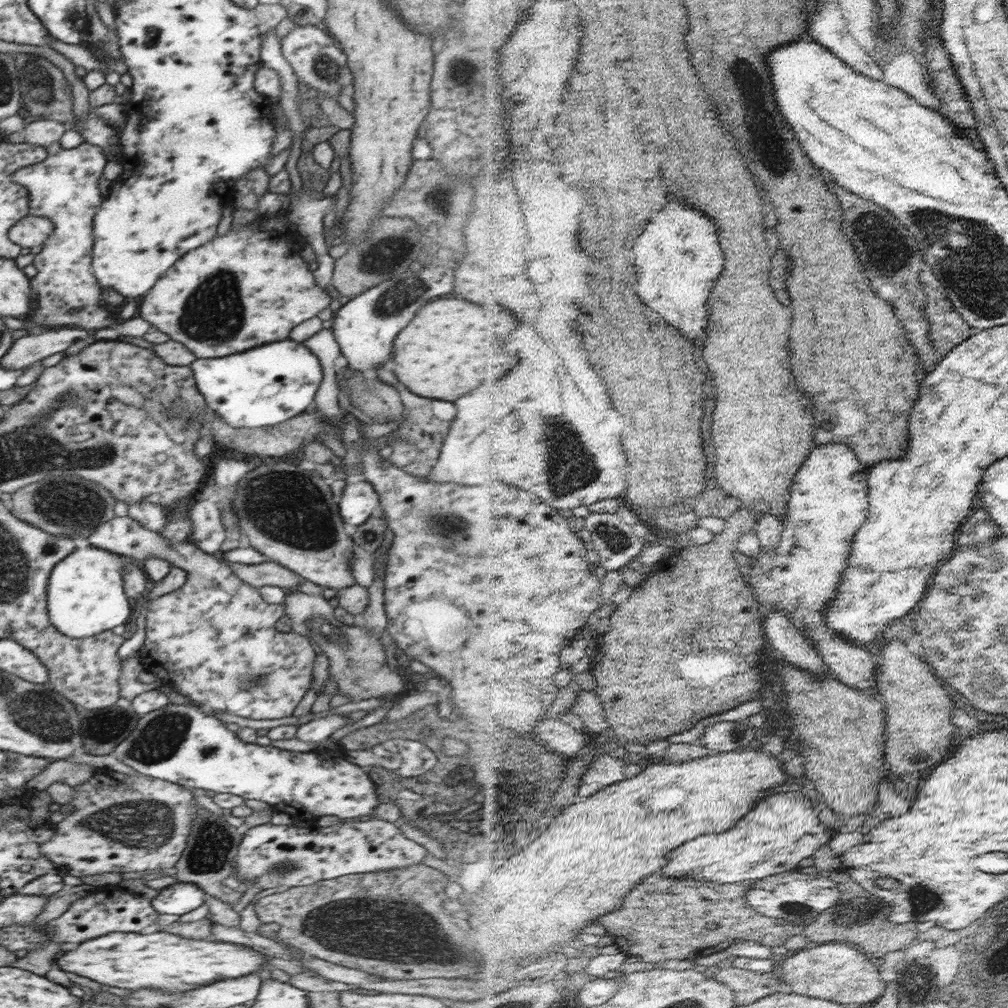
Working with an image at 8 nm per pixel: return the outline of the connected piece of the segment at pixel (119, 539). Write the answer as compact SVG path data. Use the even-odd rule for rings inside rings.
M117 517L100 522L86 537L90 546L112 551L116 555L140 558L164 558L183 568L188 580L178 589L155 598L146 613L146 639L138 658L144 668L162 682L162 686L176 688L200 708L228 712L252 720L286 718L312 685L312 666L317 647L298 633L276 631L276 622L285 615L283 603L264 602L259 589L242 582L223 561L198 549L193 543L171 543L158 533L147 530L132 517Z

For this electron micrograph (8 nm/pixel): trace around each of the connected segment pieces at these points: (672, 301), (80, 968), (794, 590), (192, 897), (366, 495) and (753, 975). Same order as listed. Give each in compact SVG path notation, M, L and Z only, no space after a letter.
M677 196L669 197L670 204L664 212L653 216L646 232L640 235L636 241L635 251L637 265L639 266L639 281L637 284L637 296L641 299L642 306L648 306L656 312L660 312L670 324L684 330L684 334L692 340L700 340L706 334L706 328L710 326L710 306L708 300L712 296L716 283L727 269L727 253L721 242L719 226L716 221L704 211L694 210L692 206L686 206L680 202Z
M156 930L136 933L108 933L99 938L92 938L82 942L76 950L70 950L60 956L60 960L56 964L60 964L60 968L64 972L74 972L78 976L96 980L100 984L108 984L108 986L118 986L118 988L128 988L128 990L138 990L138 988L162 988L168 992L186 992L186 990L194 990L196 988L208 986L213 982L218 982L227 978L243 977L247 974L259 972L261 966L268 966L265 954L244 945L236 945L235 943L222 943L216 940L184 940L176 934L164 934L162 930Z
M823 443L810 454L810 458L796 475L791 496L790 514L784 519L785 529L780 546L772 554L768 549L762 549L759 558L751 565L750 583L755 587L764 613L772 612L779 606L789 612L792 620L815 642L819 653L830 665L831 671L848 683L848 686L858 690L878 688L879 658L868 649L859 647L848 641L827 621L827 609L833 600L838 598L843 576L849 567L852 543L856 535L868 522L871 513L870 473L873 466L860 460L859 454L848 444Z
M176 882L174 885L161 890L151 900L151 904L158 915L182 916L202 907L205 904L206 896L204 891L194 883Z
M362 478L348 481L338 504L343 521L352 524L352 526L360 526L364 524L372 516L374 508L381 505L380 495L374 490L374 487L368 481Z
M737 967L714 969L714 979L720 980L736 994L736 1005L751 1005L778 992L782 981L779 971L762 973Z

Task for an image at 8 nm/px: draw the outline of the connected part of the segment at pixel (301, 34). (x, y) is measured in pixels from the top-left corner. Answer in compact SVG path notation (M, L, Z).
M297 25L281 41L282 55L291 65L299 82L305 82L315 92L336 99L340 92L348 96L353 94L353 74L347 67L346 54L341 50L338 42L327 30L318 29L313 25Z

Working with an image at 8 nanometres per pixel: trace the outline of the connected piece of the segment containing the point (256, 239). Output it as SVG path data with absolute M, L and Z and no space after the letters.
M248 224L248 226L242 226L238 230L228 230L228 234L220 236L220 238L216 236L210 242L201 244L198 248L181 256L172 265L172 268L169 268L166 274L155 282L155 285L144 295L144 300L140 304L140 316L152 324L152 326L155 326L156 329L167 334L172 340L184 344L198 359L222 358L224 354L236 354L240 350L250 350L250 348L254 348L258 344L262 346L262 344L268 344L268 342L278 342L288 339L294 327L310 318L316 317L319 312L328 308L331 299L328 291L323 289L315 281L315 274L310 271L308 262L304 261L304 258L300 258L301 249L296 250L296 246L292 246L292 242L280 242L280 236L284 236L284 234L280 234L280 232L276 234L274 231L264 232L264 230Z

